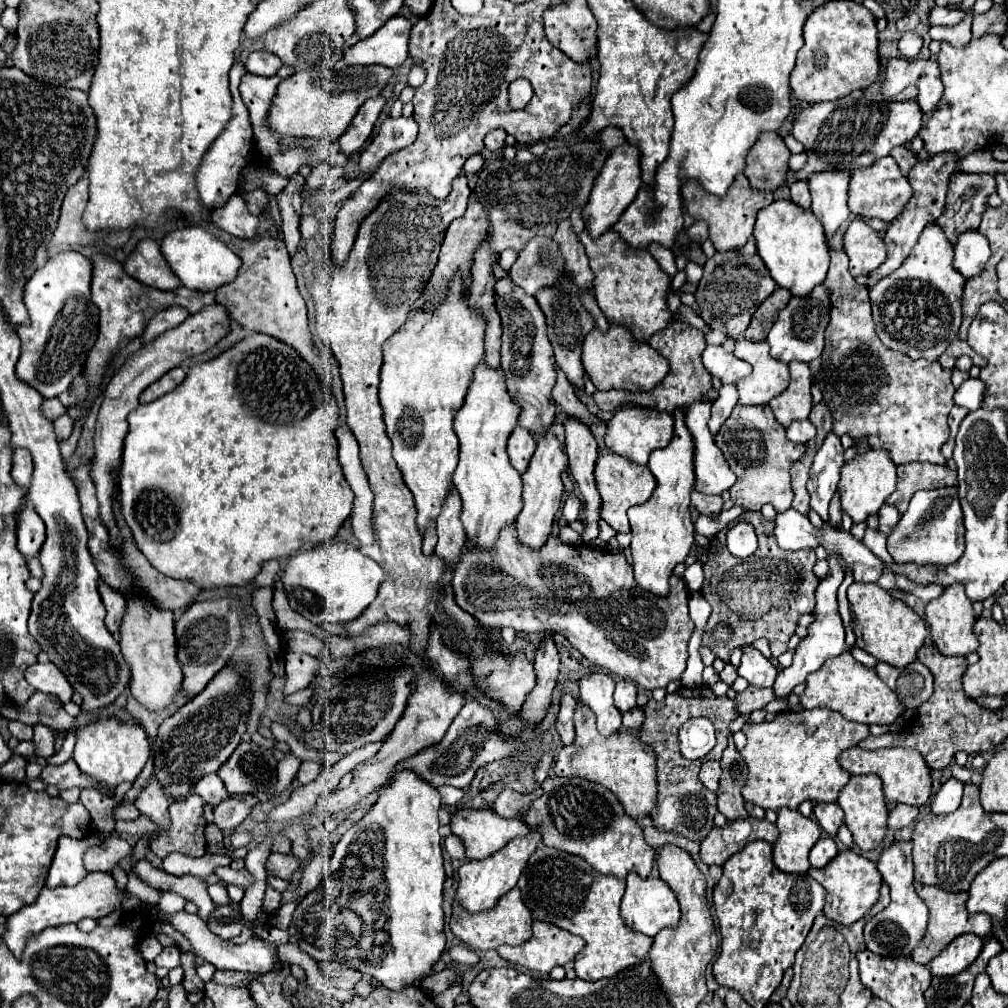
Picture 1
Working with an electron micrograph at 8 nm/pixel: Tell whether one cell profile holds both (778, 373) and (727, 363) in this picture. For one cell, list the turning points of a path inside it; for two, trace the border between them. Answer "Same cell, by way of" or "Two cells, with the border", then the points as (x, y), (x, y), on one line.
Two cells, with the border (731, 350), (738, 359), (747, 361), (752, 366), (752, 372), (735, 384)

